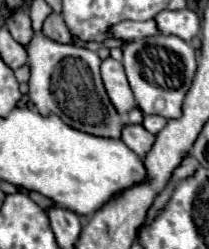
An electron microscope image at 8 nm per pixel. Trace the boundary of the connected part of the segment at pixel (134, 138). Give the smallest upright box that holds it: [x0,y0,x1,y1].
[121,124,155,156]

